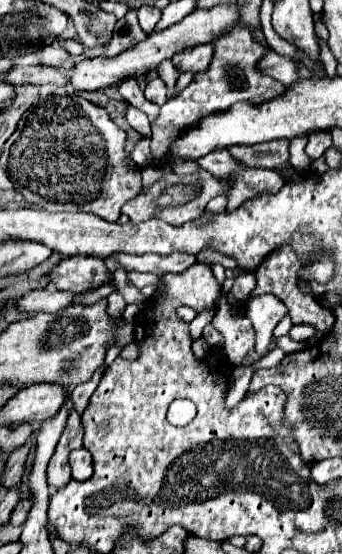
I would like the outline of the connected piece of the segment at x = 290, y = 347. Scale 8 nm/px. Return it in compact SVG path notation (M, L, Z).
M285 335L277 340L276 347L283 349L286 354L289 354L304 350L308 347L308 344L305 342L295 342L289 335Z

